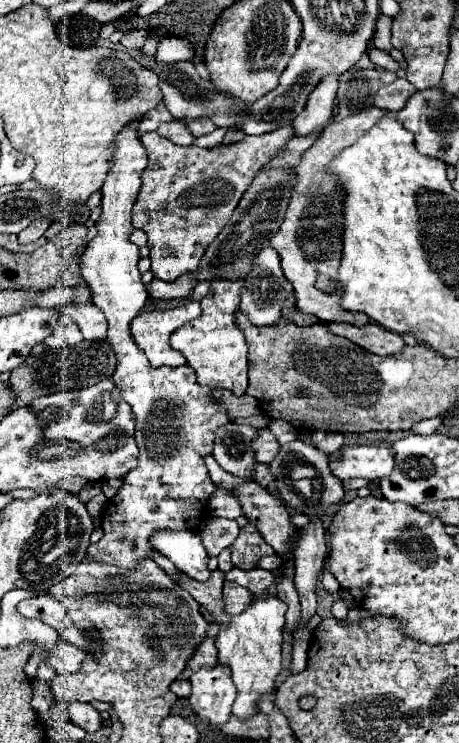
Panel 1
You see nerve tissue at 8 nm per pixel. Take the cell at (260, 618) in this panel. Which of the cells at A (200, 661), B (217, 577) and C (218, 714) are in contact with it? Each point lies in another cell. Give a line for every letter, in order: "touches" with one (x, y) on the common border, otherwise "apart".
A: touches (216, 652)
B: touches (227, 622)
C: touches (232, 682)

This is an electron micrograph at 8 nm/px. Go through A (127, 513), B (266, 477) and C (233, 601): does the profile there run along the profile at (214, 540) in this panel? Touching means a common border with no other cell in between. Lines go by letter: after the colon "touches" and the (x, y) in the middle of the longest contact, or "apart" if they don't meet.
A: touches (203, 522)
B: apart
C: apart

